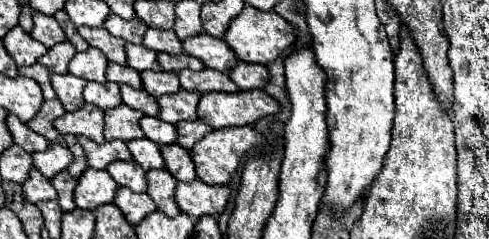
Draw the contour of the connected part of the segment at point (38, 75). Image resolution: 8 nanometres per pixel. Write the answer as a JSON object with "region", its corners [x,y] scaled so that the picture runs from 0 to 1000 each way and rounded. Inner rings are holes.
{"region":[[[84,268],[47,276],[47,285],[39,285],[39,310],[67,326],[67,335],[84,360],[88,402],[92,402],[96,418],[100,418],[100,410],[112,410],[112,377],[108,377],[108,360],[104,360],[104,343],[100,343],[100,293],[92,293],[92,276],[84,276]]]}

